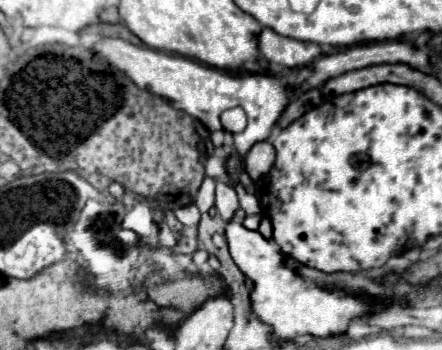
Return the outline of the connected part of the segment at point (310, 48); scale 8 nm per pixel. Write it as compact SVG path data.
M262 28L258 36L258 52L268 60L288 68L306 66L316 56L320 56L320 46L312 42L300 42L294 38L286 38L276 34L270 28Z

